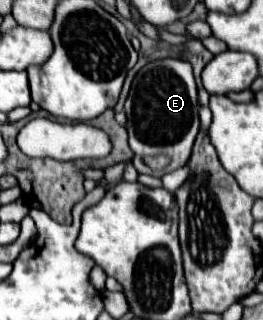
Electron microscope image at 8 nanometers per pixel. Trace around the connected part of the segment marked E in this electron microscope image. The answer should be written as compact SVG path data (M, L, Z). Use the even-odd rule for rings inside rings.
M161 58L145 64L133 80L133 86L125 102L125 114L127 114L129 146L135 152L135 158L131 162L139 174L161 178L163 174L173 172L183 164L187 164L195 136L199 132L197 84L193 78L191 64L179 58ZM157 154L171 156L171 164L161 172L153 172L143 162L143 156L157 156Z

